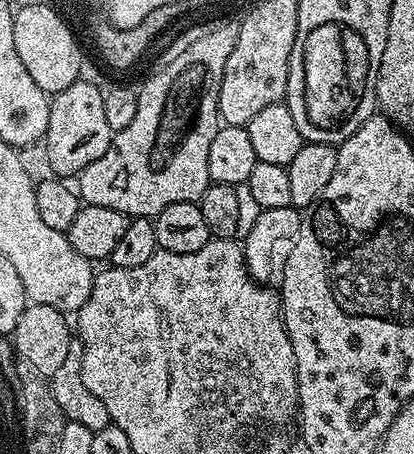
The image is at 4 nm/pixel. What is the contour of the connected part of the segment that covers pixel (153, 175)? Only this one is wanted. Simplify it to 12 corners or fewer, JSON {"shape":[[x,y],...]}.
{"shape":[[198,23],[76,176],[83,204],[153,217],[211,184],[238,23]]}

